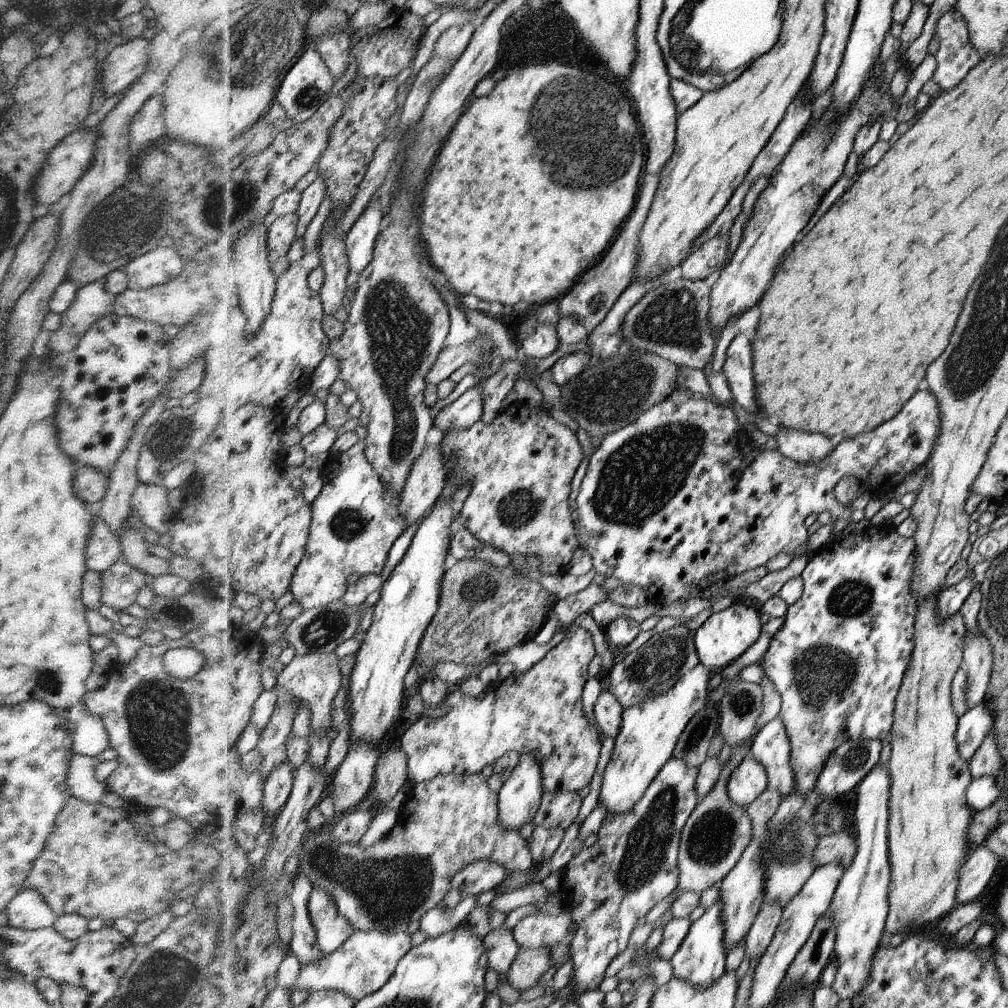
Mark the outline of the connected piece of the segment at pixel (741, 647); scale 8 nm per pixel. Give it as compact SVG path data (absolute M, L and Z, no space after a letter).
M738 599L730 607L712 615L696 630L695 651L699 662L713 670L724 669L730 662L740 658L760 638L760 618L752 606L742 604Z

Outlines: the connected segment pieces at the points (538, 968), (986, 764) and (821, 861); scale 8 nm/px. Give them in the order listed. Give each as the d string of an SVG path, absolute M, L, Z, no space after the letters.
M550 946L536 949L520 949L510 970L507 972L507 982L513 986L517 984L535 984L551 967L549 957Z
M990 729L983 740L982 746L977 748L976 754L969 760L969 771L972 778L990 776L994 778L1003 764L1003 758L997 747L995 730Z
M847 831L825 833L815 849L814 866L839 863L846 870L857 853L857 837Z

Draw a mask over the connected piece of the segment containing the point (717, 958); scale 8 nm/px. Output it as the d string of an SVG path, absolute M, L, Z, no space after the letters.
M718 900L698 918L691 922L689 931L685 934L684 940L680 943L678 950L670 960L673 968L673 977L685 980L697 989L712 987L718 979L725 974L727 952L723 943L723 924L721 921L721 902Z

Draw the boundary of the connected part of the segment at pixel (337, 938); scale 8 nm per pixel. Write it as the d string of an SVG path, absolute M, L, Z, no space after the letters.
M315 889L309 905L319 943L326 954L337 951L356 932L355 926L338 910L329 891Z

